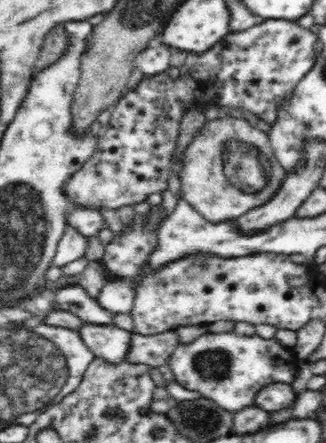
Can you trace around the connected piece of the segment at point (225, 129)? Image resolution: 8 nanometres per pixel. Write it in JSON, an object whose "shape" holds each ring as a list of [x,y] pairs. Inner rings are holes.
{"shape":[[[223,116],[206,121],[192,137],[181,157],[181,194],[211,223],[234,221],[247,211],[273,199],[286,172],[275,157],[269,136],[245,119]]]}

